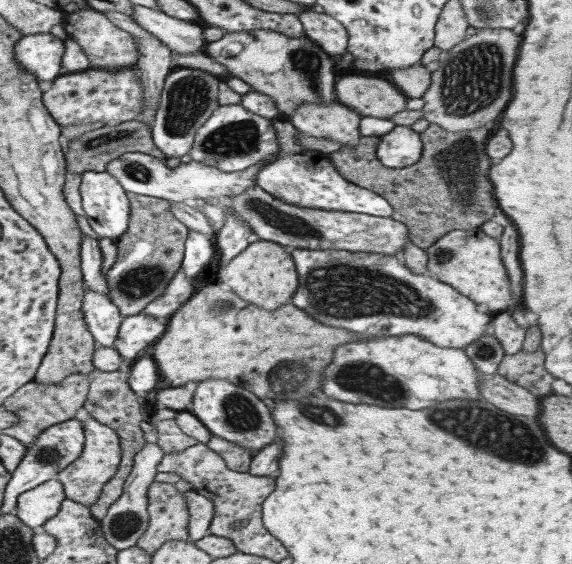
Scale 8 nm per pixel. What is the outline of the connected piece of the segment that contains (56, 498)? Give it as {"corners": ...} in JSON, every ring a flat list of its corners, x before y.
{"corners":[[56,478,43,482,40,489,18,496,17,515,32,529,42,529,60,511,66,499,64,486]]}

